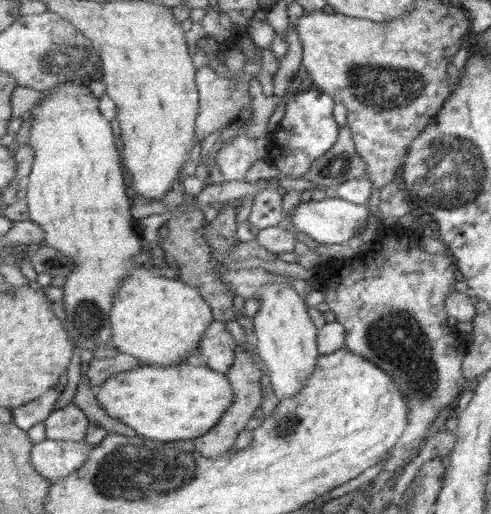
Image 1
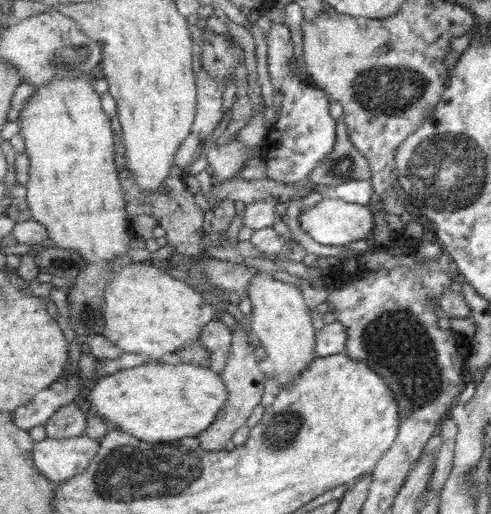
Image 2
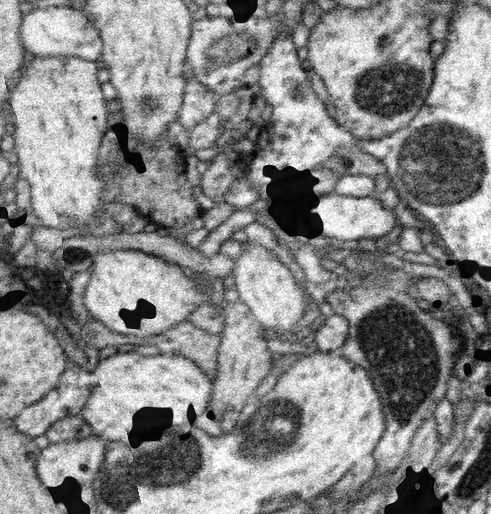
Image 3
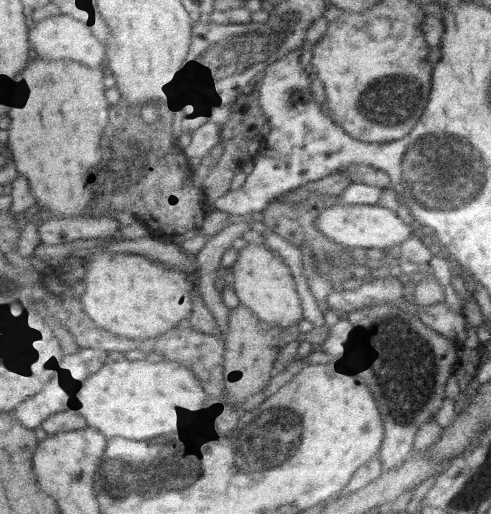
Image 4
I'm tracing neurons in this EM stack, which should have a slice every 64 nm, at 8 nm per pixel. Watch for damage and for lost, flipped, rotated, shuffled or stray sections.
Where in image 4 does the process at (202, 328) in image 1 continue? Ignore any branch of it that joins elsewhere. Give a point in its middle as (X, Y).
(127, 294)

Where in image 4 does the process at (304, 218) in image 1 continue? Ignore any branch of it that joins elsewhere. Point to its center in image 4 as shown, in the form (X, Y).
(373, 227)

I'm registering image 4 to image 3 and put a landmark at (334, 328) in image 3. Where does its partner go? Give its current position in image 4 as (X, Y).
(337, 336)

